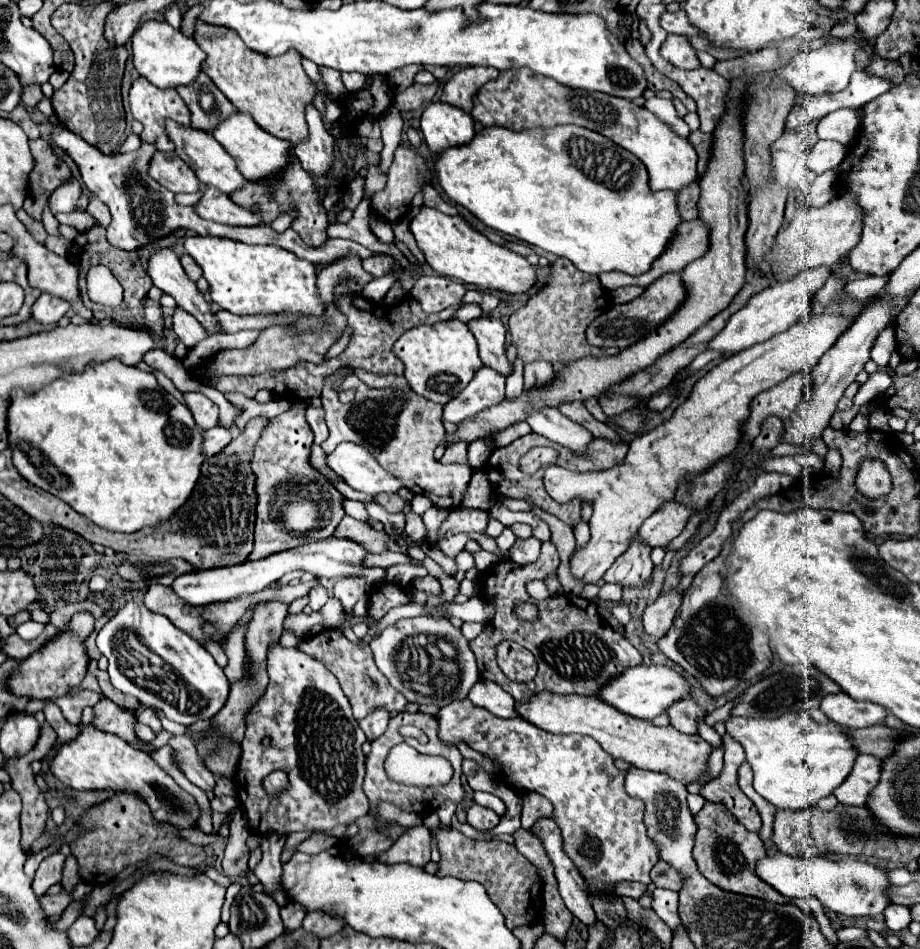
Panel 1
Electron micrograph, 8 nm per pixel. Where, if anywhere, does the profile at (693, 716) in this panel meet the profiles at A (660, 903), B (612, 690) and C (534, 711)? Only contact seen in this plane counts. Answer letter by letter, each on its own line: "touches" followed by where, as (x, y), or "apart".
A: apart
B: touches (676, 702)
C: touches (682, 731)

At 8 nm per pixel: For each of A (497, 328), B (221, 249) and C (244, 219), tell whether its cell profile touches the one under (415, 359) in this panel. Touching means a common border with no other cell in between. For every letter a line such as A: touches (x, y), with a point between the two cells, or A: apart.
A: touches (476, 342)
B: apart
C: apart

